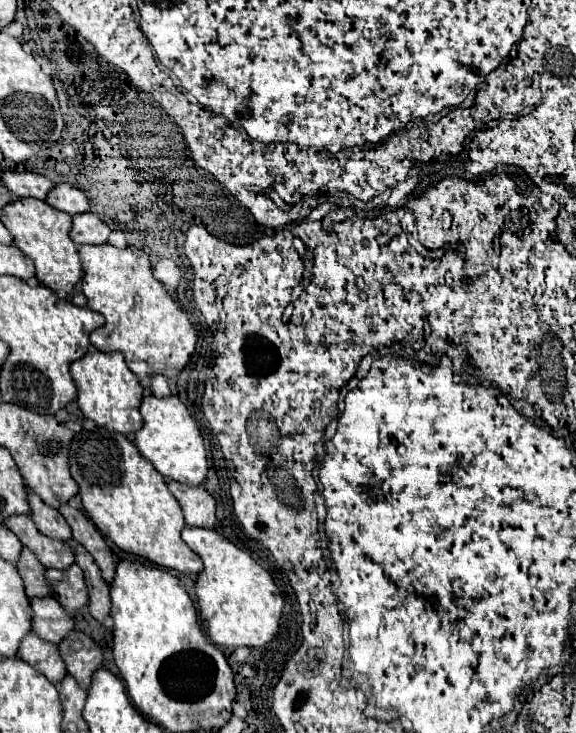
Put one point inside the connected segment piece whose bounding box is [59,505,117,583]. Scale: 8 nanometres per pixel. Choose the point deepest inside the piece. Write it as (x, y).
(84, 532)

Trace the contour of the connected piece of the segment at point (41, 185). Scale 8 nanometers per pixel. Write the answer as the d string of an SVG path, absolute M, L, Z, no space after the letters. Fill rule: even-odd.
M5 171L1 175L3 183L11 189L17 197L33 197L33 199L45 199L49 191L53 189L53 183L37 173L17 173L17 171Z

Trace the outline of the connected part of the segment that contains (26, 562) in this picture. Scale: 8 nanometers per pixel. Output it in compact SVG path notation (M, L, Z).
M25 547L21 553L21 559L17 563L17 569L25 581L25 591L29 597L47 597L51 595L51 589L45 581L45 567L37 557Z

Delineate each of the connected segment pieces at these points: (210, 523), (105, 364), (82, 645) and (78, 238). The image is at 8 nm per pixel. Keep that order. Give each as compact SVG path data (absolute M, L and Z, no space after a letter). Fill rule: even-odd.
M171 481L169 491L179 501L189 527L205 527L205 529L215 527L215 521L217 521L215 519L215 499L207 493L203 485L191 487L191 485Z
M89 351L85 357L81 357L71 365L71 375L77 383L79 409L87 419L99 423L99 427L105 427L109 431L123 433L123 435L137 433L141 429L143 417L139 413L139 405L143 399L143 387L139 379L125 365L125 359L121 357L121 353Z
M71 631L69 637L61 641L59 653L67 665L69 675L73 675L83 689L89 689L93 673L101 669L103 663L101 647L89 635Z
M81 213L73 217L71 239L77 245L103 245L107 243L111 229L95 215L95 213Z

